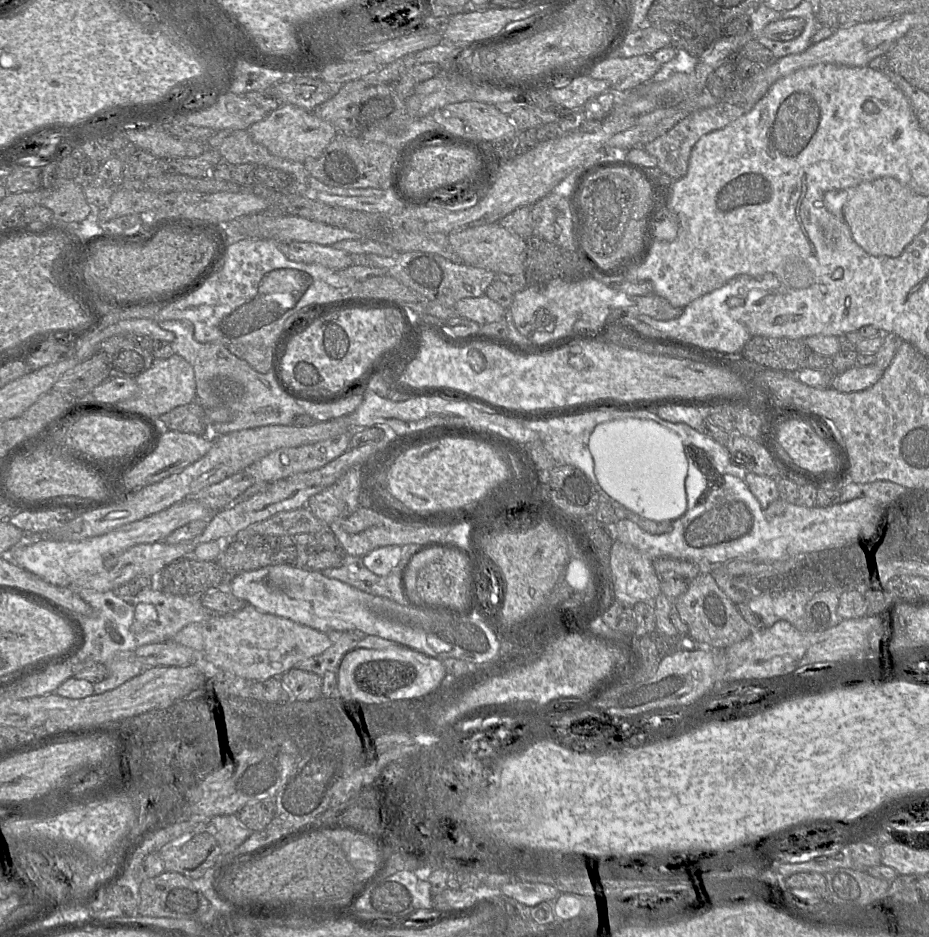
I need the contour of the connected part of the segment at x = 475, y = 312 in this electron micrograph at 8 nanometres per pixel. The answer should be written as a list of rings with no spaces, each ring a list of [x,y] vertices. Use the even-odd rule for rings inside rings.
[[[485,294],[480,297],[463,298],[454,308],[462,317],[477,322],[478,324],[490,324],[506,317],[507,310],[491,300]]]

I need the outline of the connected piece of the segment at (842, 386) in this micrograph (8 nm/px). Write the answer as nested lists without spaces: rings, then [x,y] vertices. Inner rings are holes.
[[[874,364],[854,366],[842,373],[834,374],[831,387],[842,393],[862,391],[873,386],[883,375],[885,369]]]

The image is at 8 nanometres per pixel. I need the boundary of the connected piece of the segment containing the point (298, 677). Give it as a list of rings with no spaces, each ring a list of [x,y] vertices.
[[[291,668],[280,680],[290,701],[313,701],[322,697],[322,677],[314,673]]]

